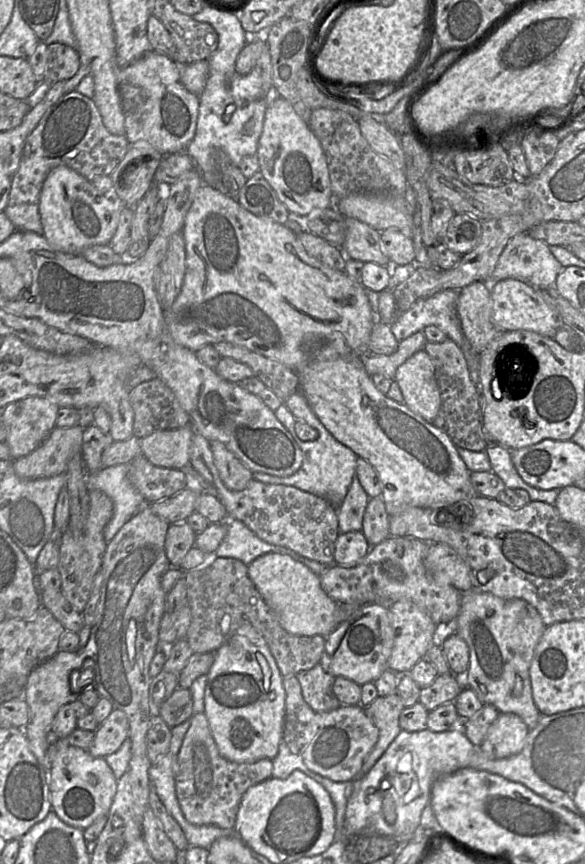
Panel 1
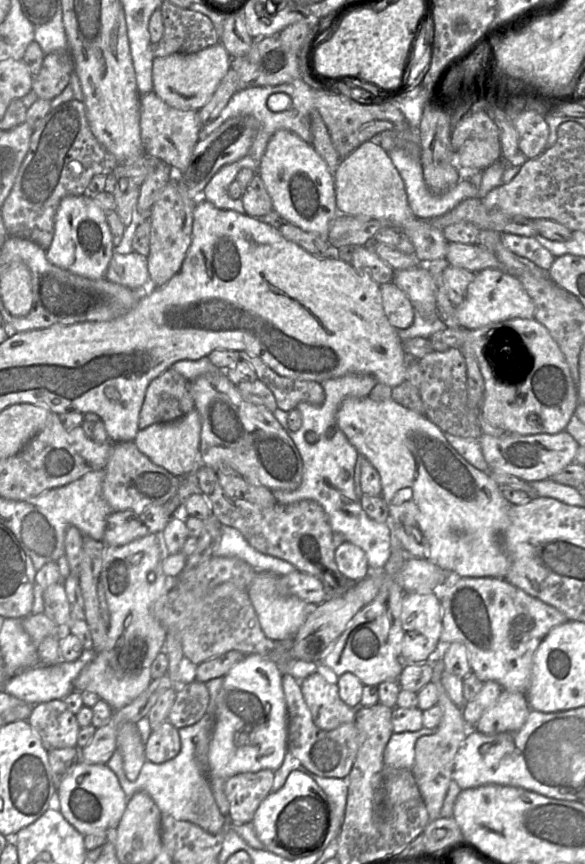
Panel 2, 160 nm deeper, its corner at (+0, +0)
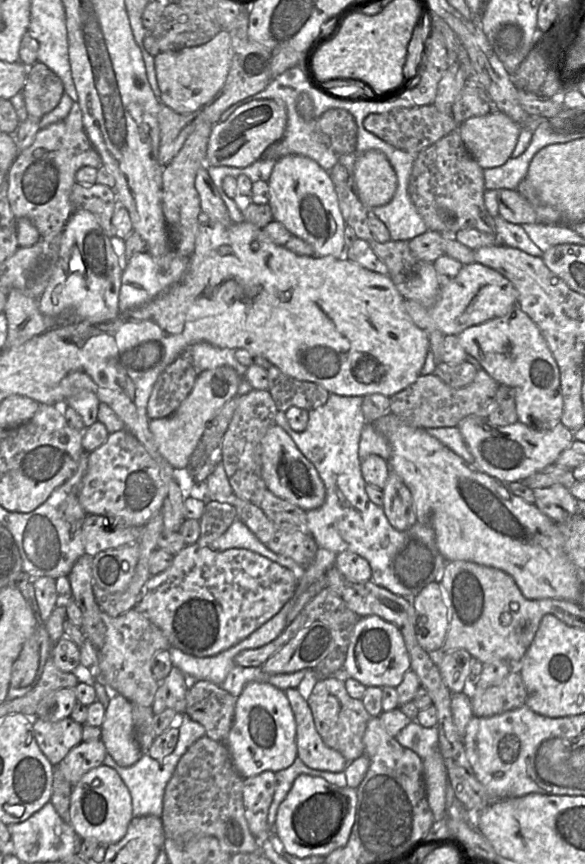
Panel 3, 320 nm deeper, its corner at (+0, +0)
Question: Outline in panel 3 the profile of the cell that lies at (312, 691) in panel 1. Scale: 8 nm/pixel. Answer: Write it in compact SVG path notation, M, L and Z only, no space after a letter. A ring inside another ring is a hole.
M331 677L319 680L307 698L316 730L324 743L338 751L348 762L364 754L363 737L372 718L363 705L363 700L352 698L343 680Z

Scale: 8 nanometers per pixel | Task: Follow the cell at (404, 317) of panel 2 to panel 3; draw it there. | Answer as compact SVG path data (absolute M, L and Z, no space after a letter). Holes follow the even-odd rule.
M480 263L463 265L456 277L447 285L441 286L436 304L426 308L411 300L404 301L404 309L415 325L424 331L439 330L444 335L458 335L463 330L504 316L517 304L517 291L511 282L498 271Z

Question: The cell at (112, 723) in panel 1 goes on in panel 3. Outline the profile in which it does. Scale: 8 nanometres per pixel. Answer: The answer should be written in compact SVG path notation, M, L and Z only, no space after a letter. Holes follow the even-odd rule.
M101 739L82 741L56 767L71 786L74 786L88 771L101 766L106 754L107 750Z

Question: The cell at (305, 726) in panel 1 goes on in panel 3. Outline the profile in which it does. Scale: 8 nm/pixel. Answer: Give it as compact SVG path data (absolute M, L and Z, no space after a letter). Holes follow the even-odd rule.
M295 688L287 689L285 695L296 721L297 757L314 770L344 772L349 762L324 743L316 730L307 700Z

